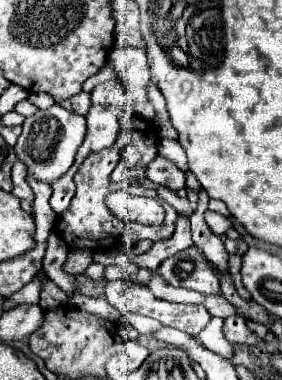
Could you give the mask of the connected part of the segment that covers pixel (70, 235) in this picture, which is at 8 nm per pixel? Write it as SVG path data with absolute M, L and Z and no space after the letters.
M105 148L97 154L91 154L77 170L75 174L75 184L77 184L77 194L69 206L69 210L65 214L61 214L55 222L55 228L59 230L59 234L65 238L65 242L73 248L85 248L91 244L91 248L97 244L97 250L99 248L105 248L105 246L119 246L121 248L129 248L133 242L137 240L143 240L143 238L149 238L153 242L159 242L159 240L167 240L173 236L173 230L175 230L175 222L179 218L179 214L175 212L173 206L169 206L159 194L155 188L145 188L145 196L149 198L155 198L163 208L165 208L165 222L161 226L143 226L143 224L127 224L123 222L121 218L117 218L115 214L111 214L111 210L107 208L105 204L105 198L109 192L115 192L119 188L119 184L115 184L109 176L113 172L113 168L117 166L117 156L119 150L117 148Z

